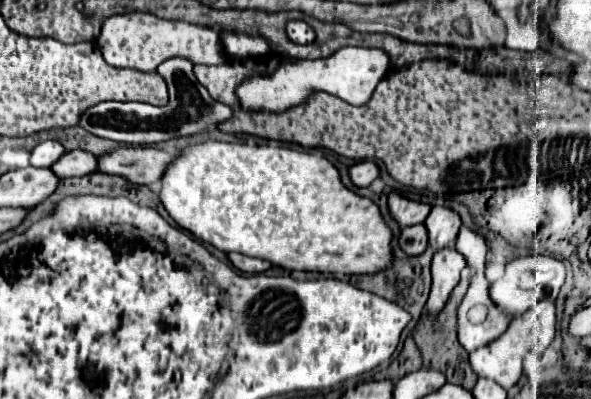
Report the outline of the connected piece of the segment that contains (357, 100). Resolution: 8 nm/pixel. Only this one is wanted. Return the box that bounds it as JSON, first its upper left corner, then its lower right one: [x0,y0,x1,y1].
[236,46,390,112]

